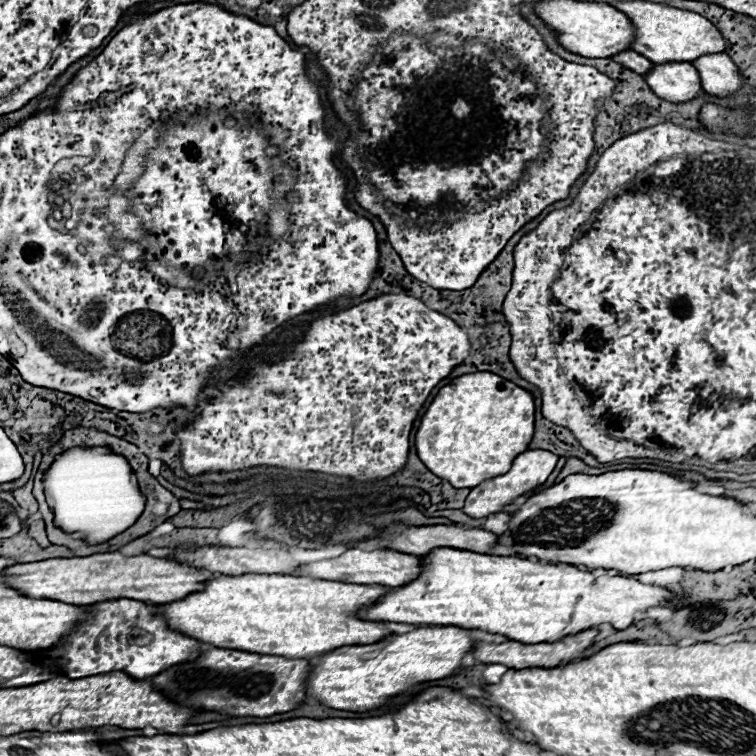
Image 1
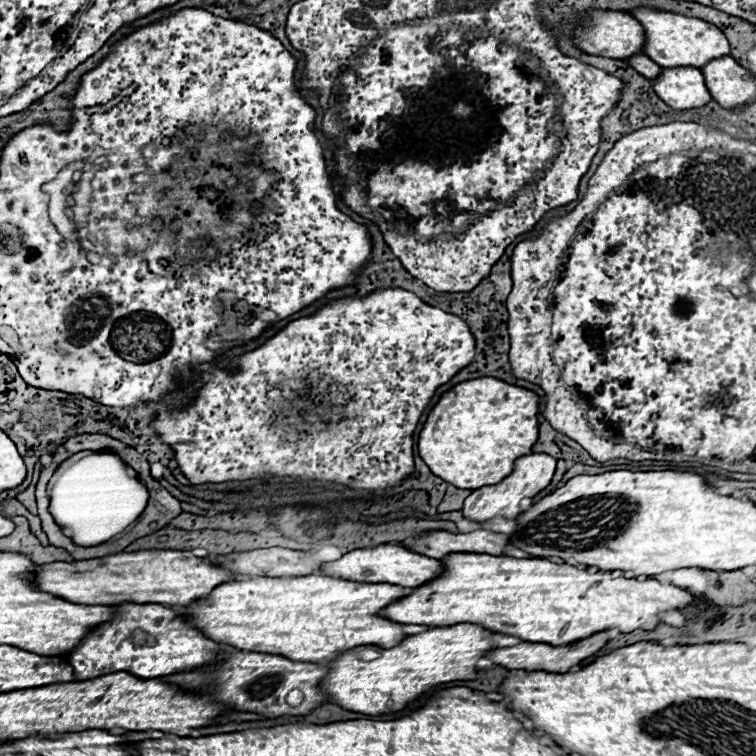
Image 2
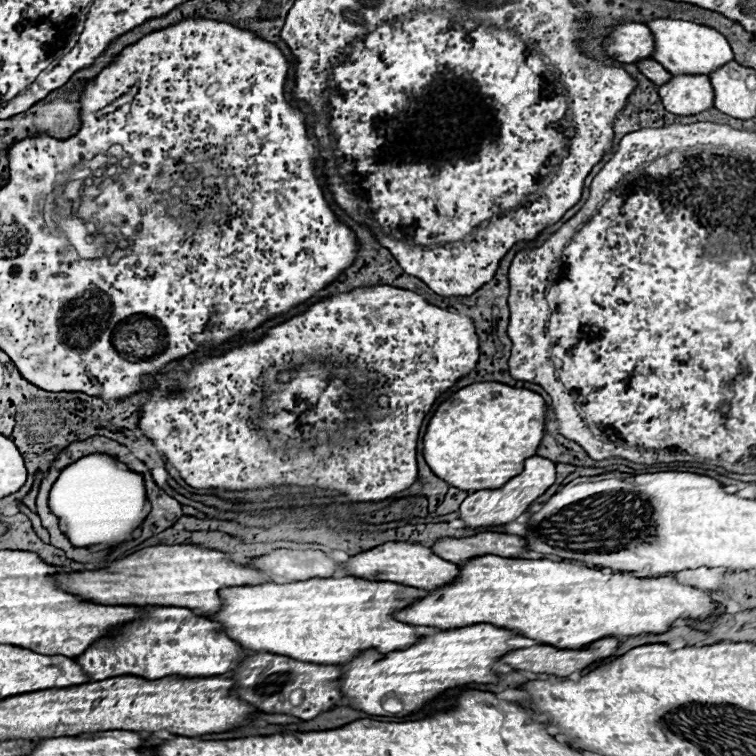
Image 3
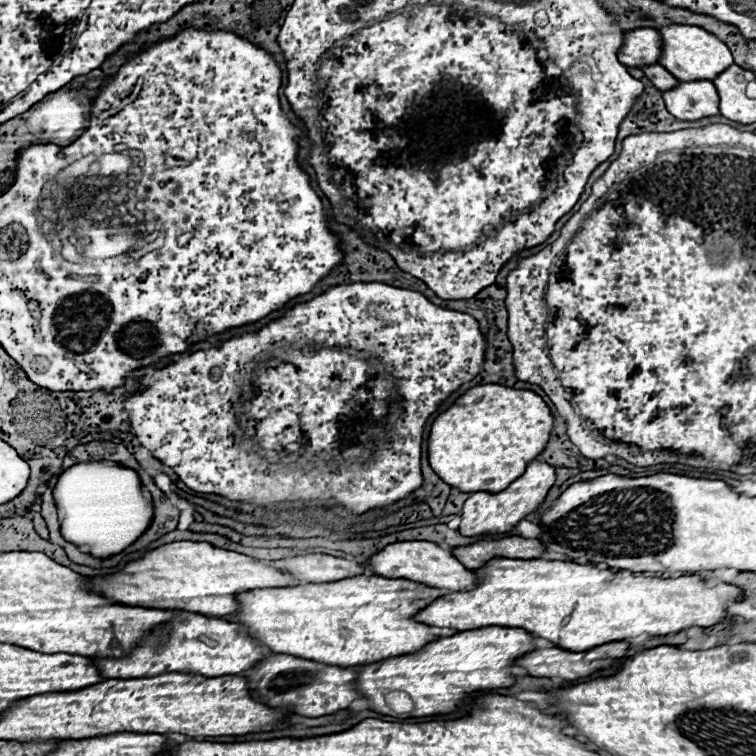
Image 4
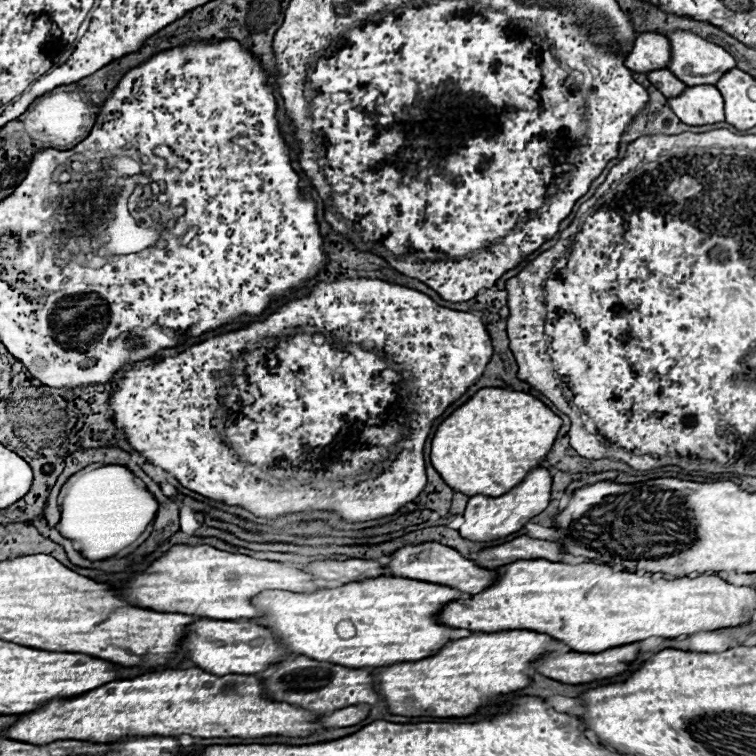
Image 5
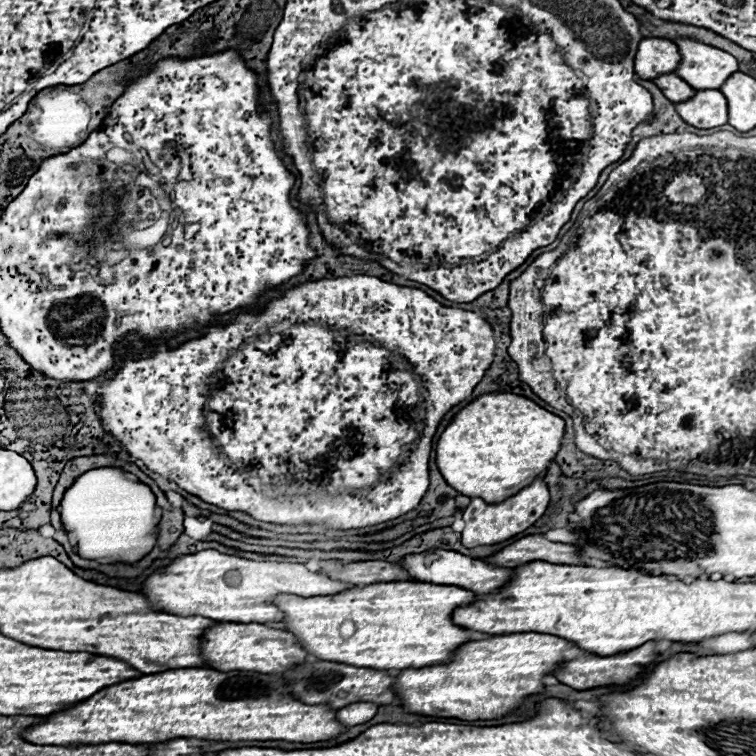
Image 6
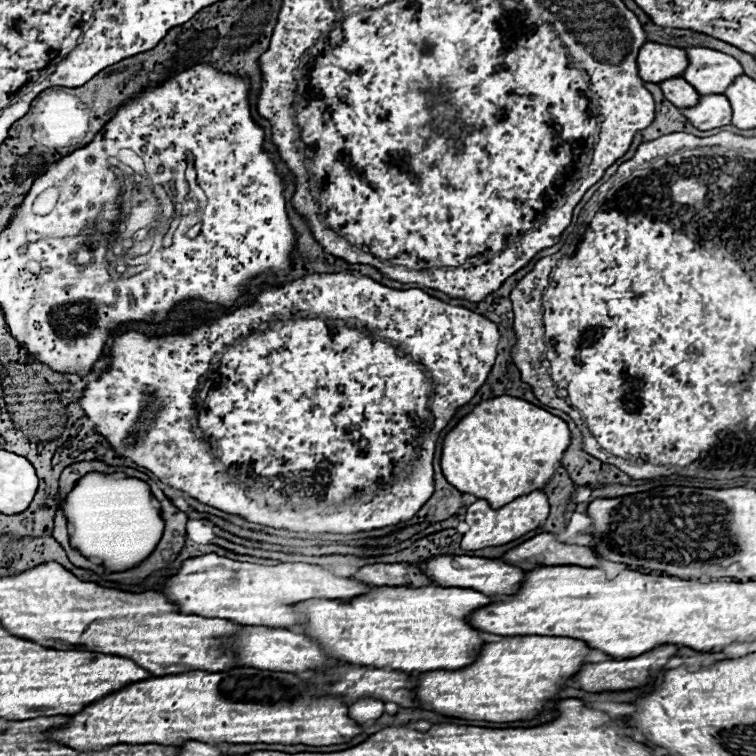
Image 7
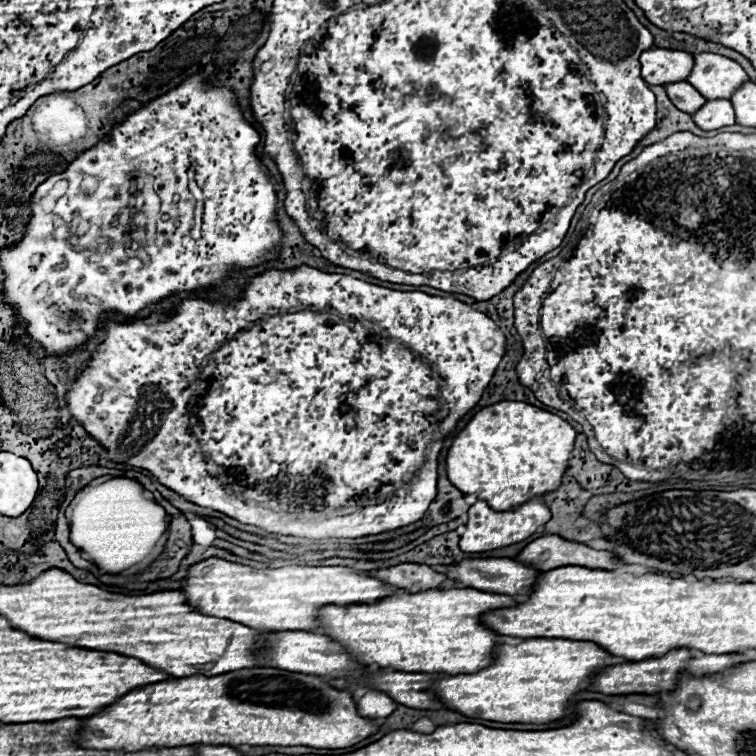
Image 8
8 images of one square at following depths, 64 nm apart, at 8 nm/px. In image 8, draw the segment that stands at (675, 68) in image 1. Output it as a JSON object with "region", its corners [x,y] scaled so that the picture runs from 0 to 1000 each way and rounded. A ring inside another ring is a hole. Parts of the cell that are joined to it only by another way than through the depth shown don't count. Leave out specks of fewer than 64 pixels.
{"region":[[[934,132],[934,138],[915,151],[915,159],[926,164],[929,172],[950,172],[974,161],[966,132]]]}

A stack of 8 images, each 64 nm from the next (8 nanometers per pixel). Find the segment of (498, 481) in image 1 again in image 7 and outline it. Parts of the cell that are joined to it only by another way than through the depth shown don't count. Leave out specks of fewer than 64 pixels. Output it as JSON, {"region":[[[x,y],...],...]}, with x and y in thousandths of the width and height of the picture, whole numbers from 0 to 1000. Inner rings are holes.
{"region":[[[704,648],[701,653],[688,656],[659,675],[648,672],[643,661],[630,661],[627,667],[622,667],[616,672],[616,693],[622,696],[622,701],[611,712],[611,725],[614,728],[635,728],[643,722],[664,722],[669,717],[677,717],[677,714],[688,712],[690,706],[712,698],[722,688],[725,675],[728,675],[725,656],[720,653],[720,648]]]}

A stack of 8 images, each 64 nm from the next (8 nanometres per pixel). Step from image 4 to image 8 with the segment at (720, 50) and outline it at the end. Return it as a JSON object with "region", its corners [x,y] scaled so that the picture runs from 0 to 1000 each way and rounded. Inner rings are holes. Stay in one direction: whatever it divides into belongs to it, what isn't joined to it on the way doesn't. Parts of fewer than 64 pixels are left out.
{"region":[[[923,69],[918,74],[918,90],[907,108],[913,108],[931,130],[947,132],[947,130],[963,130],[966,124],[989,106],[984,90],[952,71],[942,69]]]}

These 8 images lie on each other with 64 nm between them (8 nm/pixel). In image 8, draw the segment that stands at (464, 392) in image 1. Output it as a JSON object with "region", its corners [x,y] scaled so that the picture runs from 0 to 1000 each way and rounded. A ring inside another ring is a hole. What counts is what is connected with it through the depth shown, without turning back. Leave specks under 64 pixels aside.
{"region":[[[664,529],[651,537],[630,545],[619,561],[598,579],[598,590],[590,601],[590,627],[593,635],[614,653],[630,653],[632,661],[640,661],[651,675],[675,675],[690,661],[704,656],[720,656],[741,643],[743,627],[749,624],[751,603],[759,593],[762,571],[757,563],[735,548],[728,548],[717,540],[709,540],[685,529]]]}

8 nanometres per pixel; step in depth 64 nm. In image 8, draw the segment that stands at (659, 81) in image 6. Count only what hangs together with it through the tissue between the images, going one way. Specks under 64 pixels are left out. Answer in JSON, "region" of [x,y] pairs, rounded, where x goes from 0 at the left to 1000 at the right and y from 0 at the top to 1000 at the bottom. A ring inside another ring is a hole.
{"region":[[[892,108],[892,111],[881,111],[881,124],[889,132],[889,138],[894,138],[894,143],[899,143],[902,148],[921,148],[921,143],[926,143],[926,138],[931,138],[931,127],[926,127],[926,122],[921,122],[921,116],[915,116],[910,108]]]}

